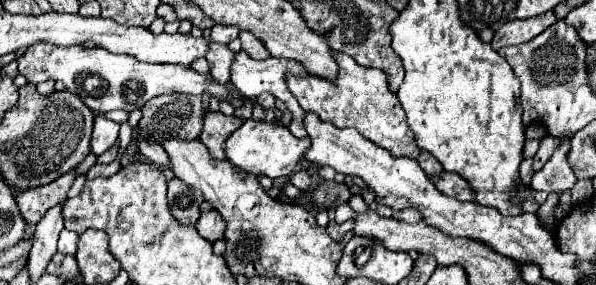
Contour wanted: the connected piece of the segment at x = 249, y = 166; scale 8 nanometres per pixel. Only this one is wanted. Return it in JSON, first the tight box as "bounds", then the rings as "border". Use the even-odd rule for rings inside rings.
{"bounds":[224,120,310,178],"border":[[[246,120],[238,130],[234,130],[230,134],[230,138],[226,140],[226,146],[224,146],[224,152],[226,152],[226,158],[228,162],[242,170],[244,174],[254,174],[256,178],[260,176],[268,176],[268,178],[288,178],[298,160],[304,156],[304,152],[308,150],[310,146],[310,140],[304,138],[304,140],[298,140],[296,136],[292,136],[292,132],[282,126],[282,124],[266,124],[266,122],[256,122],[256,120]]]}

